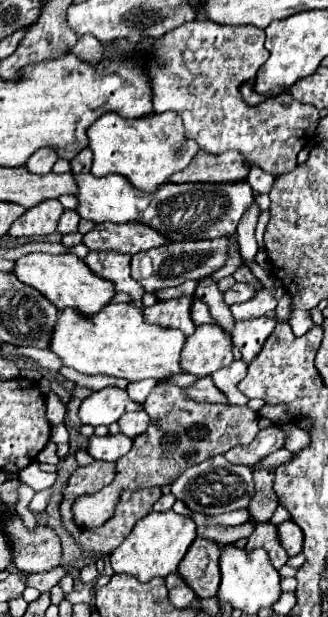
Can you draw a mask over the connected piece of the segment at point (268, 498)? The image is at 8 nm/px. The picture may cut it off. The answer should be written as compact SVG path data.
M256 469L254 471L254 483L256 483L256 497L252 499L252 505L248 507L252 519L256 521L270 521L272 513L276 511L278 507L278 497L272 489L272 477L274 477L274 471L268 471L268 469Z

